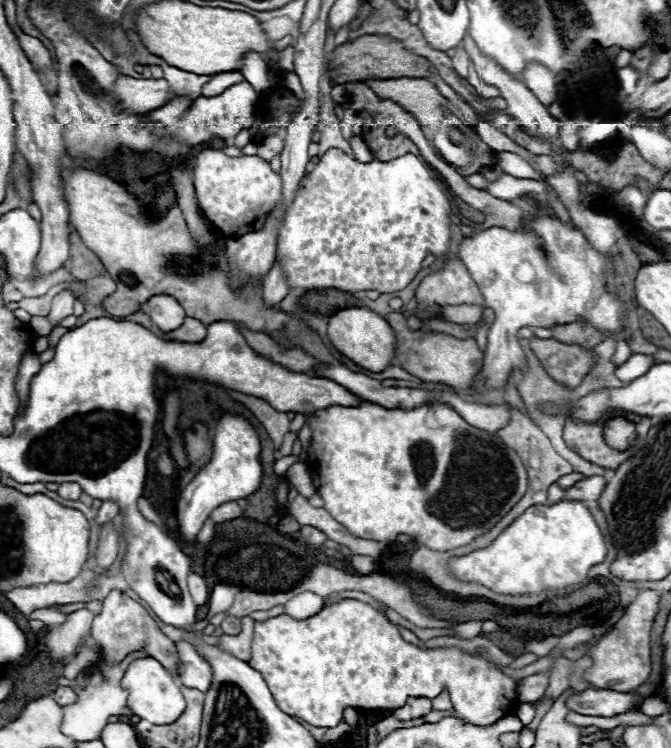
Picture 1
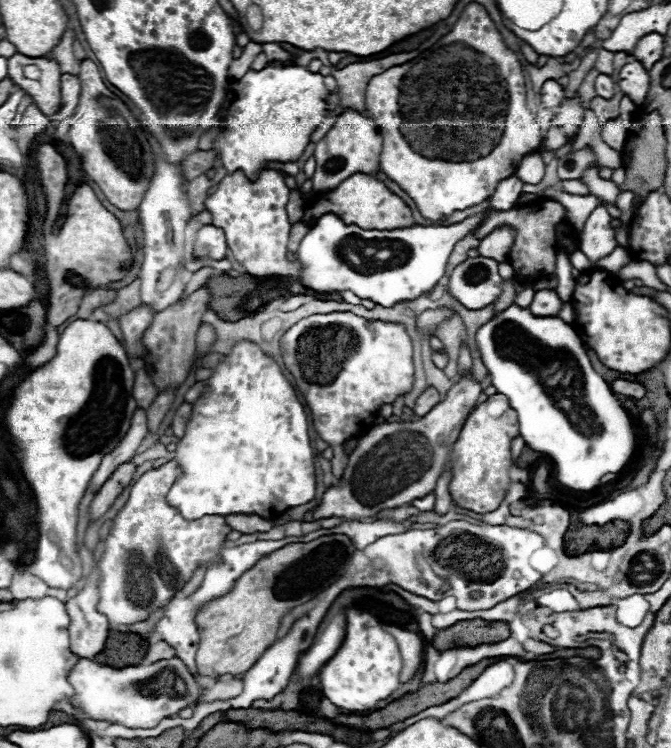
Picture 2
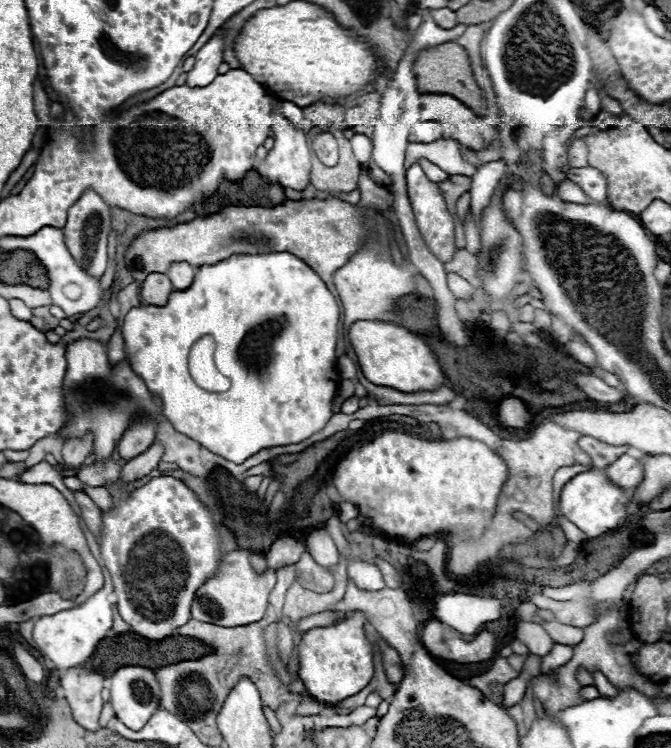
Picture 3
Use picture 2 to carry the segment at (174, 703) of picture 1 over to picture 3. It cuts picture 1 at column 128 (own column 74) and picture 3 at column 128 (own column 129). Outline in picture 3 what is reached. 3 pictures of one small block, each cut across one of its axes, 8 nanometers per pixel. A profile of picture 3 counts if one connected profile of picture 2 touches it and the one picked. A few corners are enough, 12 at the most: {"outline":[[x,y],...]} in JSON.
{"outline":[[120,668],[110,704],[122,724],[142,728],[158,710],[150,668]]}

